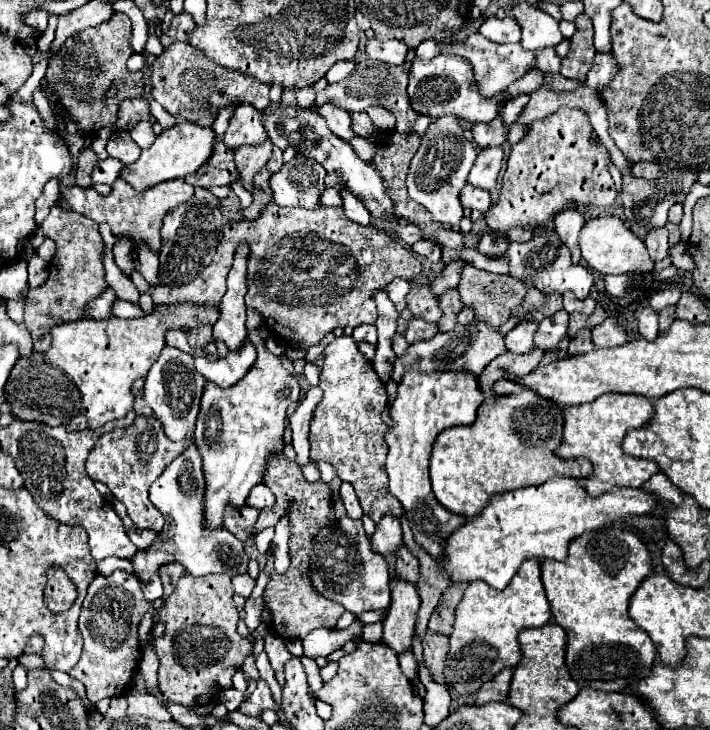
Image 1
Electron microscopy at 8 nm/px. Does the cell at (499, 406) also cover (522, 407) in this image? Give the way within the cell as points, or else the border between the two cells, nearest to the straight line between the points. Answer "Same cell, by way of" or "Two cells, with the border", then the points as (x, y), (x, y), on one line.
Same cell, by way of (521, 404)

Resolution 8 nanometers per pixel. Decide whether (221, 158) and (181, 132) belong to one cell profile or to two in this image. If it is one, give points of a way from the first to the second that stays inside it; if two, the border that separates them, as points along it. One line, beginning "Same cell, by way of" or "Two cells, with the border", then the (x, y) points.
Two cells, with the border (185, 178), (188, 175), (193, 175), (210, 158), (213, 149), (213, 144), (217, 140)

